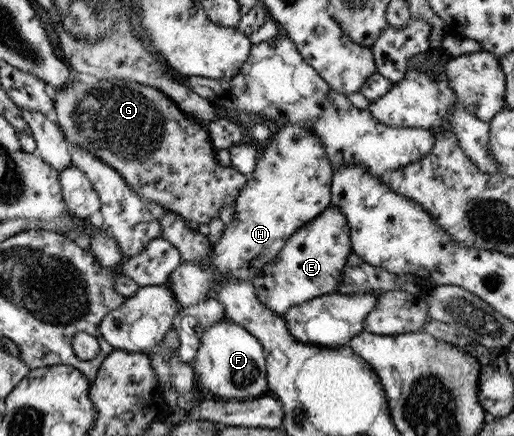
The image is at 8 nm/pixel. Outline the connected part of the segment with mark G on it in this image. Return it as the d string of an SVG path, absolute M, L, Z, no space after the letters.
M97 79L97 81L69 81L63 89L48 89L52 101L55 114L56 124L64 131L64 138L67 143L78 145L81 149L84 149L90 155L97 157L99 161L102 161L105 165L108 165L111 169L114 169L121 177L122 180L129 185L129 189L137 194L142 200L154 207L162 207L162 209L168 209L176 215L179 215L183 220L189 221L189 223L195 223L200 225L207 225L211 219L218 217L217 210L222 205L234 204L235 196L240 192L241 186L245 183L247 175L239 173L235 168L223 167L216 162L215 147L211 143L207 128L200 124L197 120L194 120L191 116L186 116L177 106L176 103L167 97L163 92L157 89L140 85L139 83L124 81L121 79Z

